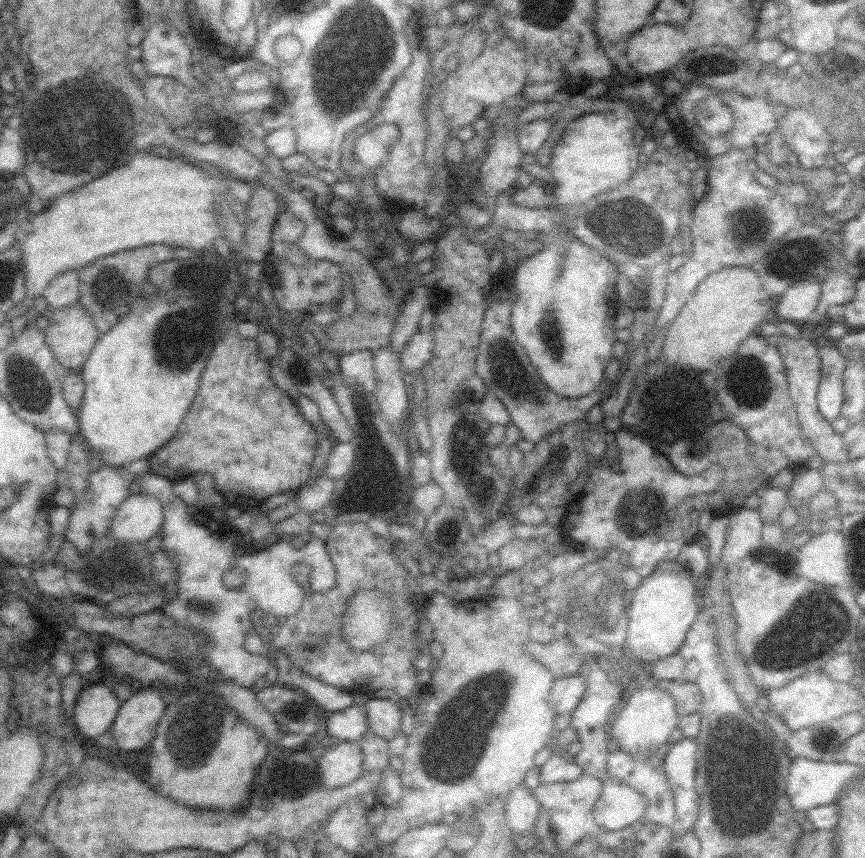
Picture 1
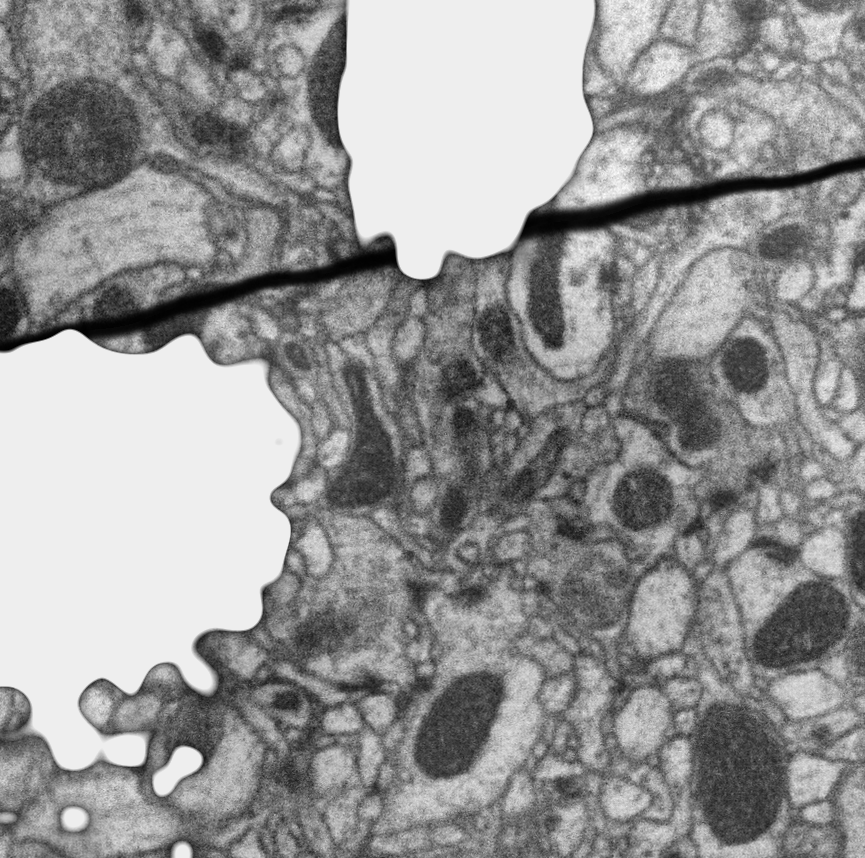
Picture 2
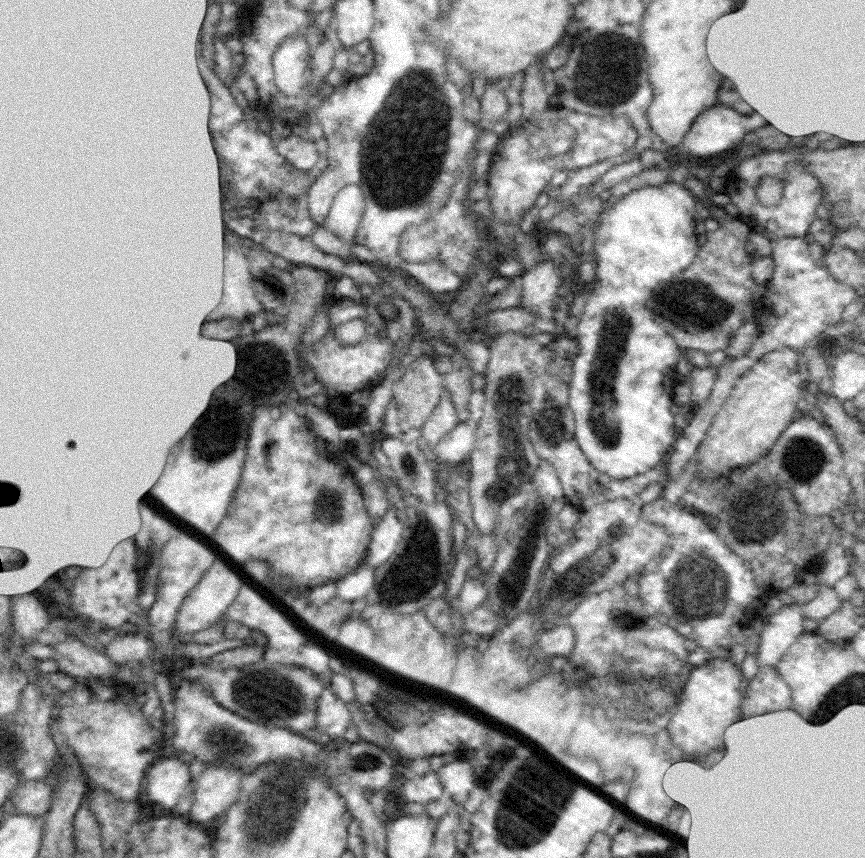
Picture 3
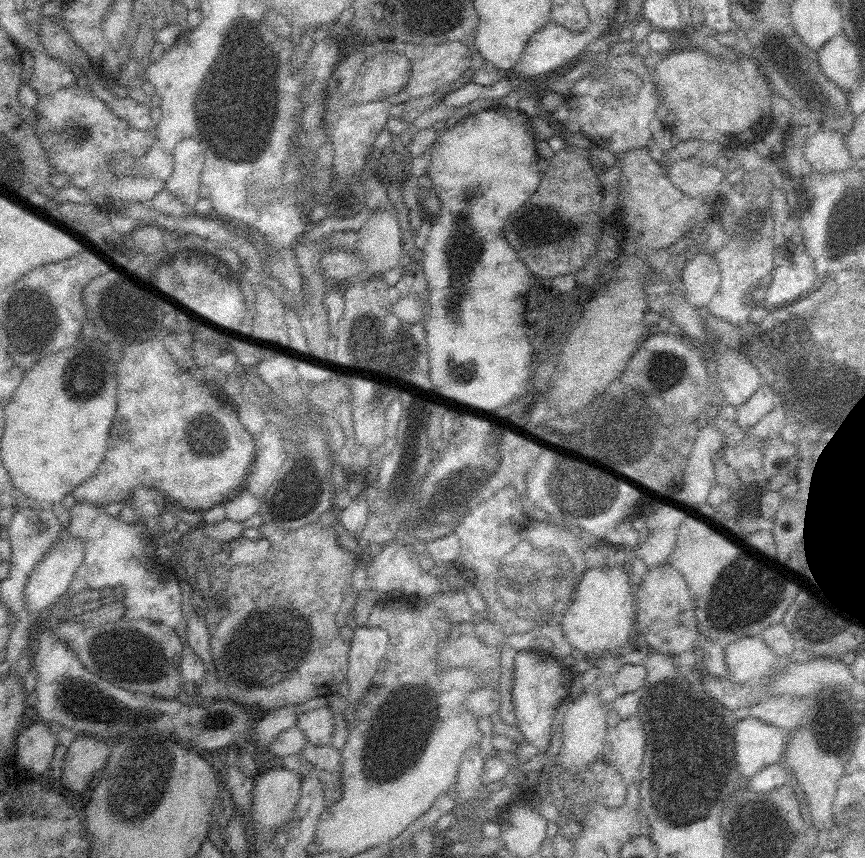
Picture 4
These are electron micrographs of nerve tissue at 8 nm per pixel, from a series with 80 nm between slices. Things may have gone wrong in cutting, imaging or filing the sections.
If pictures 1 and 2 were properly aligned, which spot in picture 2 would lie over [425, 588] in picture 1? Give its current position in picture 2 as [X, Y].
[423, 580]

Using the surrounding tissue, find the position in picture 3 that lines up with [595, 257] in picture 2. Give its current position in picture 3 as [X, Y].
[654, 365]

